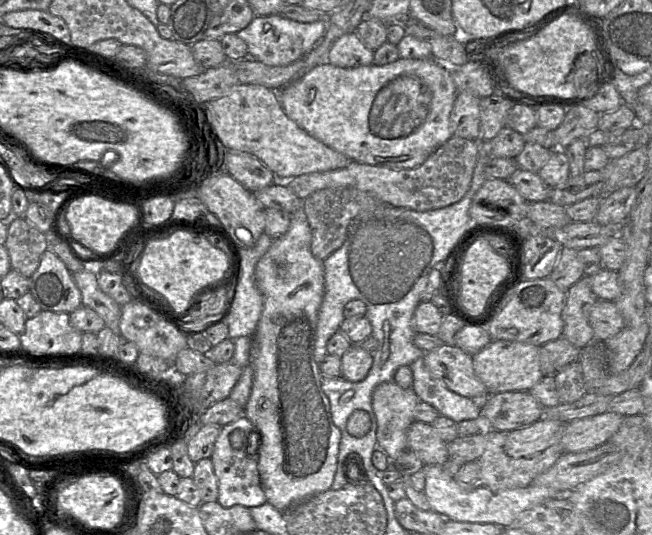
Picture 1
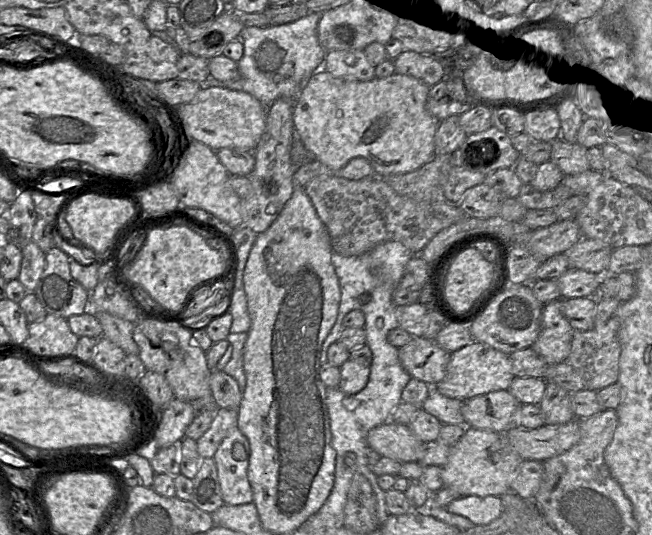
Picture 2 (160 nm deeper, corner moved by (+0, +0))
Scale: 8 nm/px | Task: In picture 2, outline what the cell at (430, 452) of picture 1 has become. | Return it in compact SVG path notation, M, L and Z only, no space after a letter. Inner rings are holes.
M389 420L372 428L367 435L367 444L372 450L399 462L417 462L423 443L409 426Z

